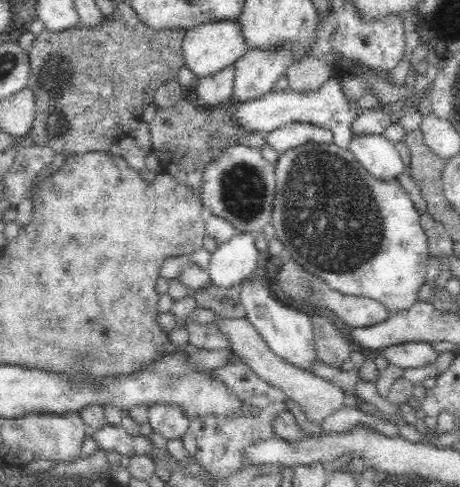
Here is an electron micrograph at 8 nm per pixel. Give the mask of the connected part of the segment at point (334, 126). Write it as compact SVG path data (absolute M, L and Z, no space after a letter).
M333 79L328 81L319 91L315 93L295 93L288 91L270 91L260 98L233 103L226 112L226 123L233 128L249 134L255 132L270 133L278 128L291 125L292 123L313 124L333 135L333 144L338 148L348 151L353 137L350 133L352 120L360 113L357 111L355 102L349 103L340 93L340 81Z

